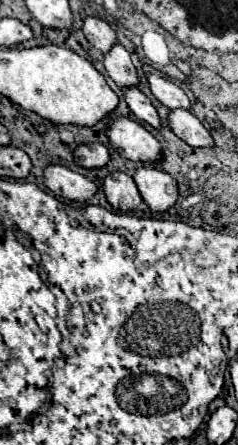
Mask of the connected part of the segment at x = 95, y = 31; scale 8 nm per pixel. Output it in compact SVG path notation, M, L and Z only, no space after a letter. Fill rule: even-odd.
M86 17L82 31L84 31L86 39L102 53L108 53L112 49L112 45L116 43L114 29L106 21L102 21L98 17Z

